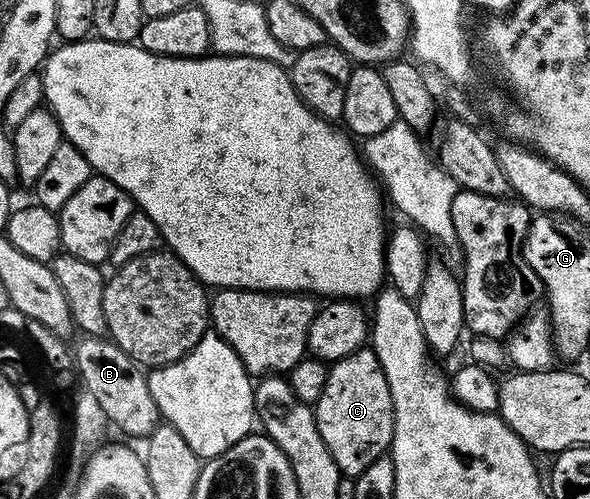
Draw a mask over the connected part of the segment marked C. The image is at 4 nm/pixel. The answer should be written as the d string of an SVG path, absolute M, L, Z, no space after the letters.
M371 349L339 359L327 368L327 373L322 393L314 404L318 433L322 433L322 441L326 441L326 449L330 449L330 457L334 457L341 476L355 477L370 469L378 457L389 454L394 433L390 385Z

